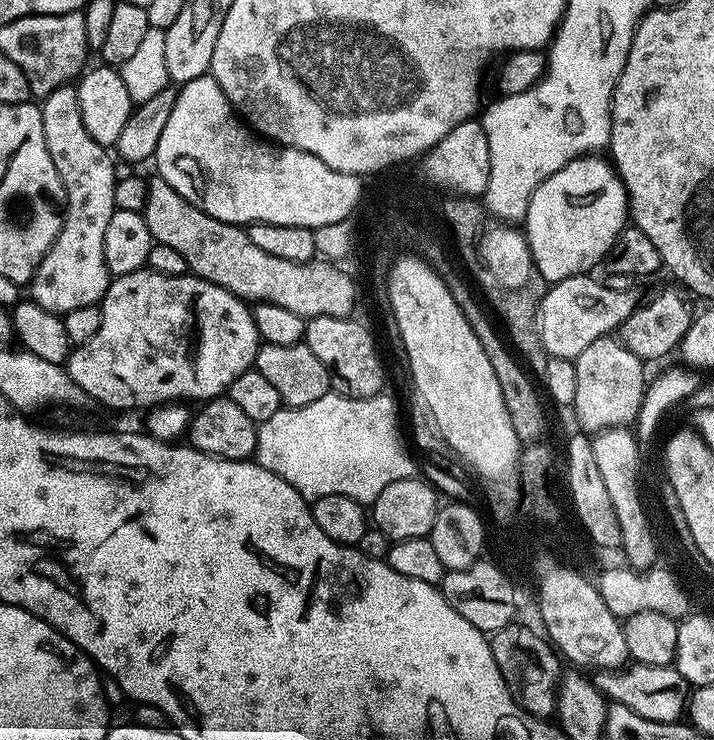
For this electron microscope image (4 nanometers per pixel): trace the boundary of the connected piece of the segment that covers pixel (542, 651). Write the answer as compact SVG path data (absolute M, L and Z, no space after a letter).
M513 622L502 630L491 633L490 643L494 662L517 706L531 716L548 718L556 710L556 685L560 682L562 667L560 668L561 661L555 647L539 631L537 632L531 632L530 629L523 628L519 622Z

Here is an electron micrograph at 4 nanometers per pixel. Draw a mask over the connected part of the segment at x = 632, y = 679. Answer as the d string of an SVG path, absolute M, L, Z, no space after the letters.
M632 662L615 670L597 671L594 683L611 703L626 706L634 710L634 714L642 714L642 718L650 718L654 722L677 723L685 715L688 706L690 686L674 666L650 666Z

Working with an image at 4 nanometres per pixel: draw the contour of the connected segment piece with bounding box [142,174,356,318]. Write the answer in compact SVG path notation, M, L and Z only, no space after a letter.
M159 174L148 180L148 197L142 215L155 243L178 250L195 275L230 290L245 302L286 306L286 310L294 310L294 314L305 318L351 317L355 313L352 311L356 308L356 284L340 266L320 258L306 264L286 262L286 258L274 258L274 254L258 250L243 227L210 218L210 214L182 198Z

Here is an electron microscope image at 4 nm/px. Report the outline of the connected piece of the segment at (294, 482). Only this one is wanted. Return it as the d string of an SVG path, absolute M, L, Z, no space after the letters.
M329 390L325 396L318 398L318 402L310 402L310 406L281 406L278 414L266 418L266 422L257 427L254 460L266 470L278 474L278 478L285 480L290 486L294 486L294 490L301 492L309 502L320 496L338 494L370 506L378 498L378 494L382 494L382 490L390 486L390 482L411 480L417 475L416 464L400 441L396 408L388 394L354 398Z

